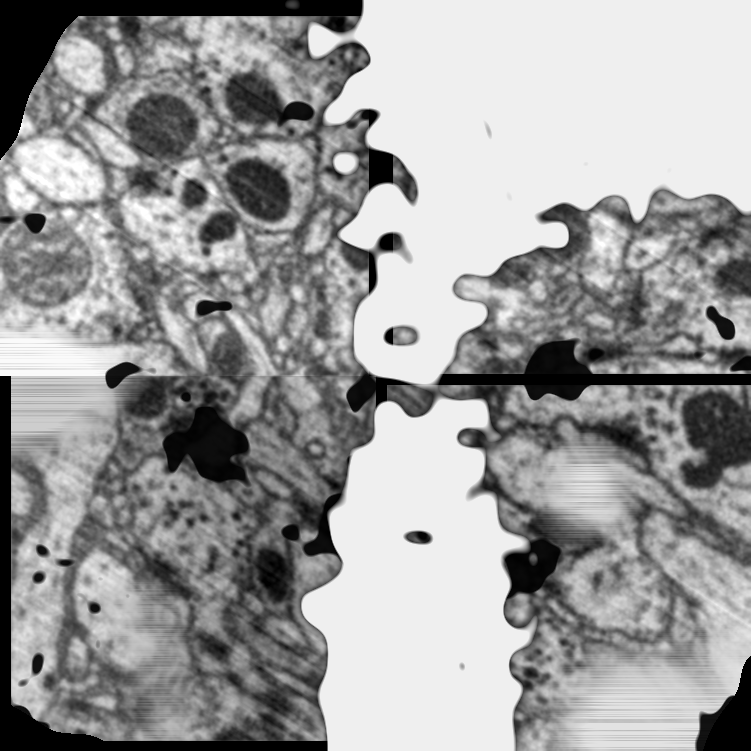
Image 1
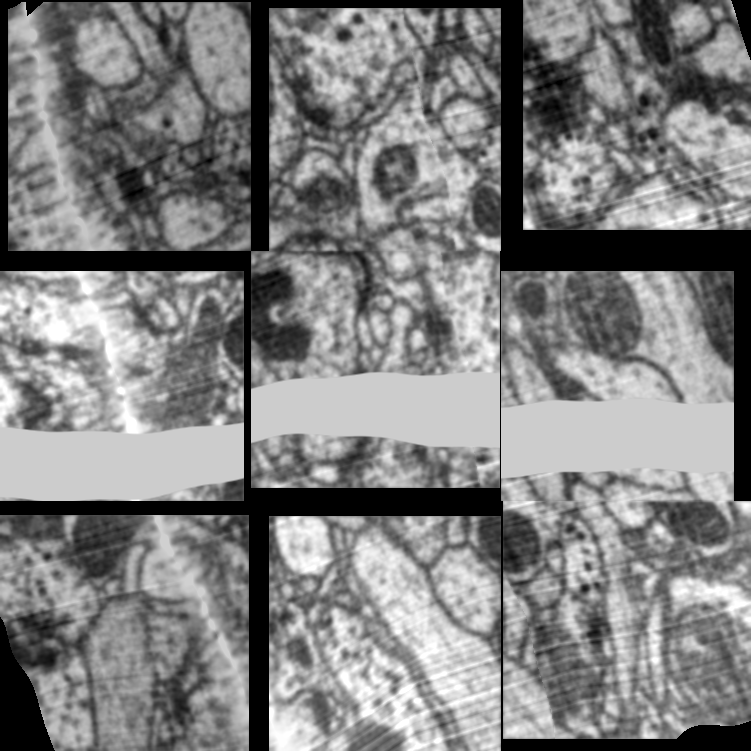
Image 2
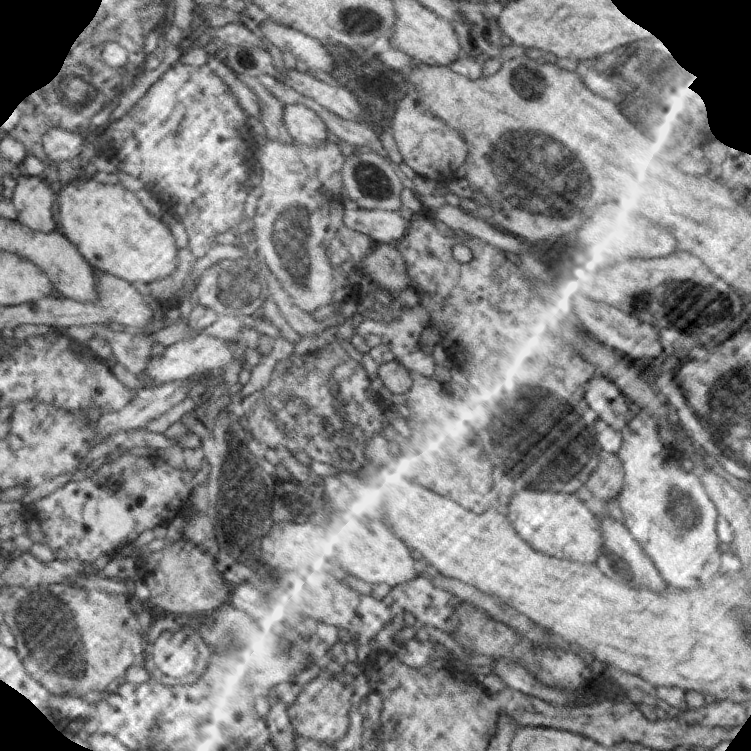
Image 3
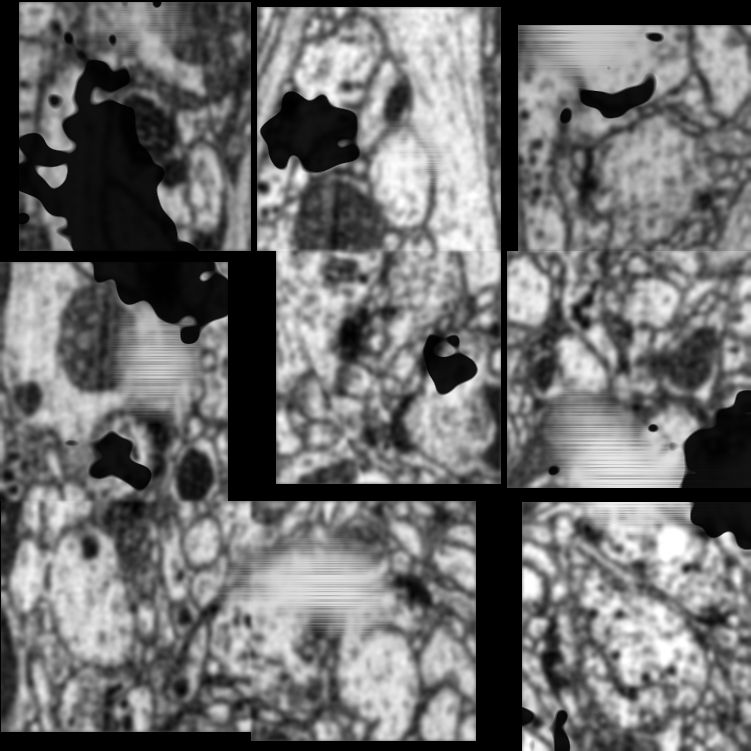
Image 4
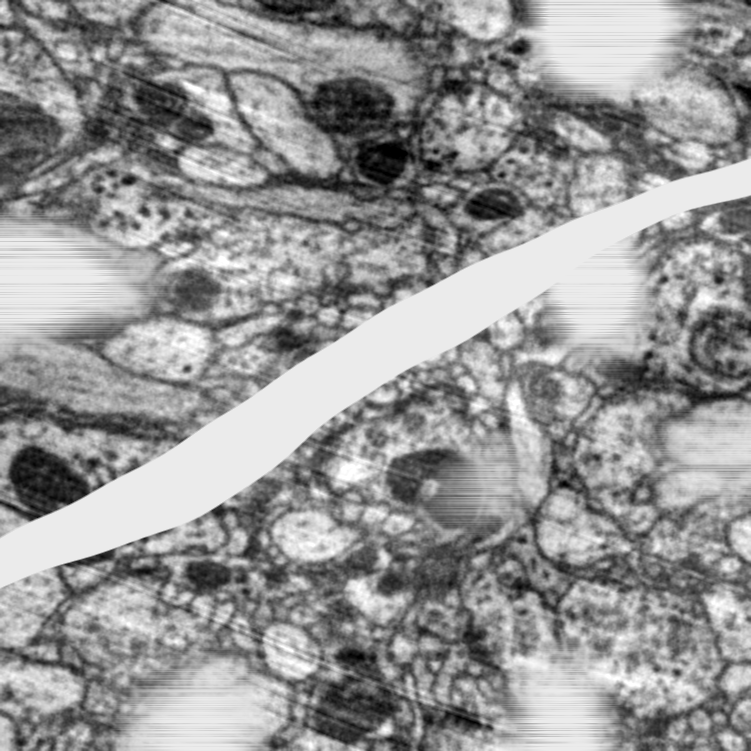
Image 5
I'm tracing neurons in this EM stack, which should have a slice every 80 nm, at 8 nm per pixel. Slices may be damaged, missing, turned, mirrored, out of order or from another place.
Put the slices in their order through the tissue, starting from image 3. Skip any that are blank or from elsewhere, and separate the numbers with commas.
3, 4, 2, 5, 1

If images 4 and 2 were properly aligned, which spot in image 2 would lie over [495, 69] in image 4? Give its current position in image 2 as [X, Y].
[433, 733]

